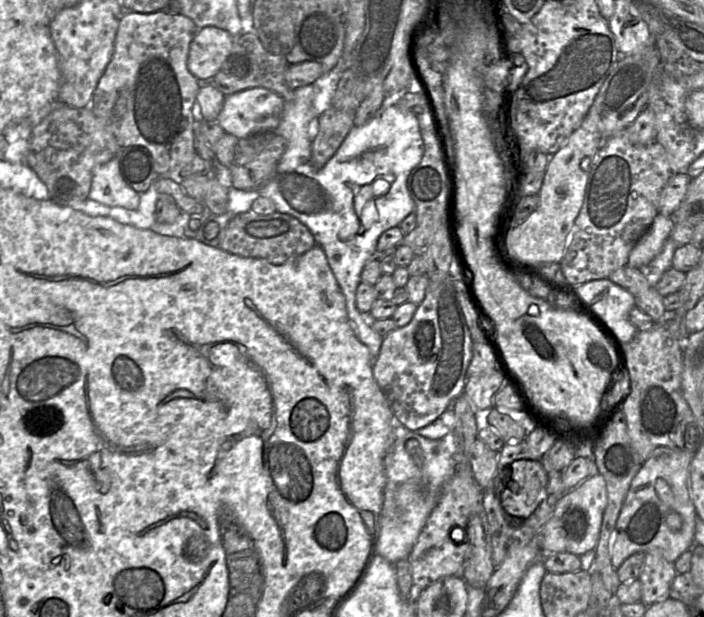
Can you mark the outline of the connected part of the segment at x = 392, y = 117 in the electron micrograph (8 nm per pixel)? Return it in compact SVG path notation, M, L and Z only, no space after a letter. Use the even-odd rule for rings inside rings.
M341 57L331 71L314 83L294 90L294 99L285 103L283 118L274 130L287 140L287 148L277 165L274 177L258 193L260 197L273 201L277 212L289 214L307 226L314 236L316 246L324 250L329 266L345 296L350 326L358 340L368 347L374 364L384 337L365 322L362 313L357 309L356 290L362 282L361 273L364 266L377 256L377 241L381 234L392 227L399 227L410 213L415 212L415 203L409 194L407 179L423 157L424 144L417 116L396 105L387 105L365 125L354 126L322 169L314 167L312 139L315 125L318 117L332 107L338 82L348 66L348 61L345 62Z

